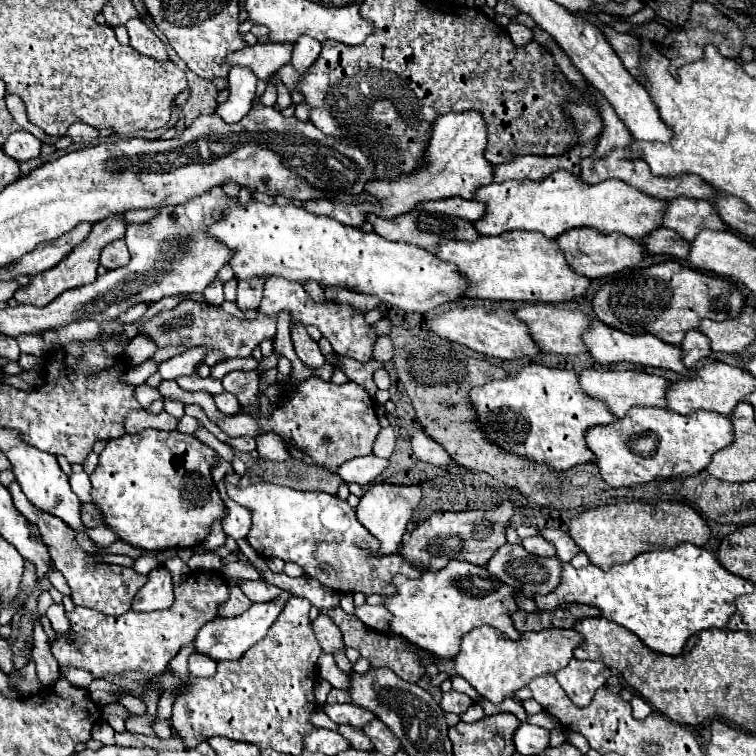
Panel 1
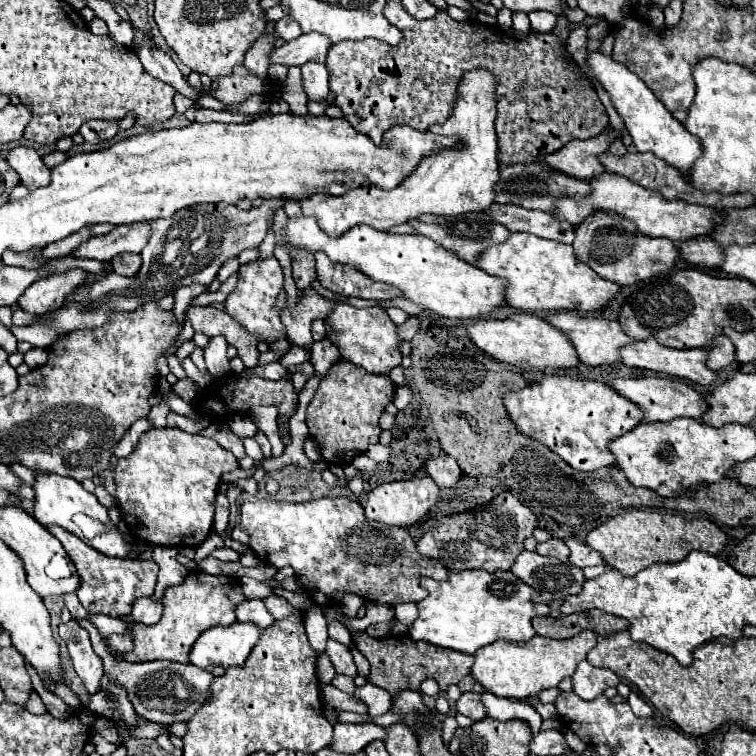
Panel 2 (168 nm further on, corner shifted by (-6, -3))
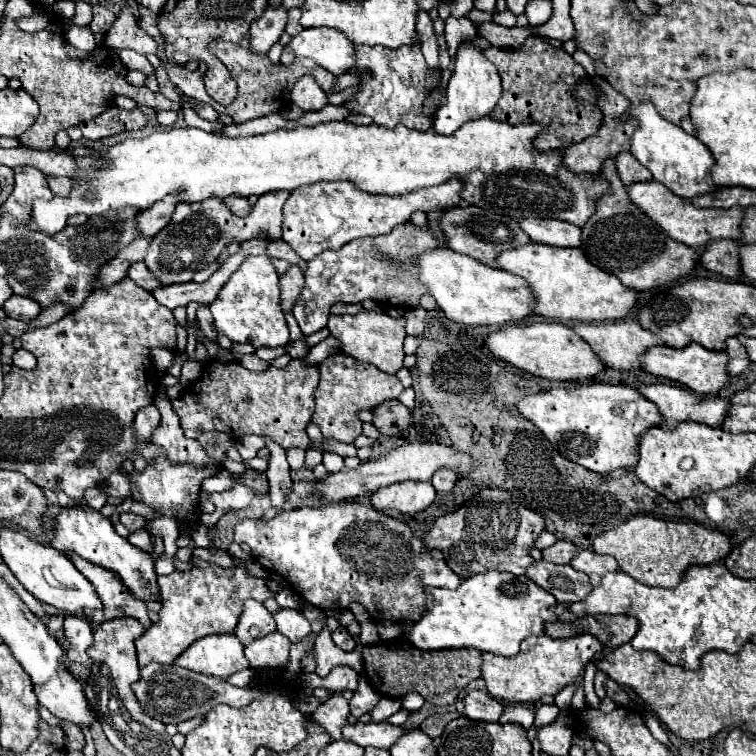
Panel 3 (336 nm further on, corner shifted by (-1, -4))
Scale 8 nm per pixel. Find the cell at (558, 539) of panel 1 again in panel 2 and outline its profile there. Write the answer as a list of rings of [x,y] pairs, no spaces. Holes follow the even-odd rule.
[[[574,539],[566,541],[566,545],[570,547],[570,563],[584,569],[584,567],[590,567],[590,565],[604,565],[606,561],[602,559],[602,555],[598,555],[592,547],[588,547],[586,543],[578,543]]]

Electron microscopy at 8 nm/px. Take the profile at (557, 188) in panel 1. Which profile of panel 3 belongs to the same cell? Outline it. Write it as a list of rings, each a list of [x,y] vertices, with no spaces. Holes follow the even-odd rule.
[[[651,180],[651,182],[633,182],[627,188],[627,194],[633,204],[639,206],[657,226],[661,226],[671,238],[677,242],[683,242],[691,248],[703,248],[709,240],[719,240],[719,238],[737,238],[737,230],[741,224],[741,214],[743,208],[733,206],[729,210],[721,208],[693,208],[687,204],[685,198],[675,196],[669,188],[665,188],[661,182]]]

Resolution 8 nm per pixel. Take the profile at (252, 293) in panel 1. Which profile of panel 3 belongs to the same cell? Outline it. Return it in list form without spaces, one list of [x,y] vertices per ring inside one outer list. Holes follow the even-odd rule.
[[[267,256],[247,258],[209,308],[215,332],[227,334],[233,342],[247,342],[255,348],[275,348],[289,342],[289,328],[279,306],[279,276]]]

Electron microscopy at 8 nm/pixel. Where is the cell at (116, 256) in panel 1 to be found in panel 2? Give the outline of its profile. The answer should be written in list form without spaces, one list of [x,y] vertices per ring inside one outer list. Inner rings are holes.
[[[122,253],[122,255],[116,255],[110,263],[114,267],[114,273],[124,277],[134,277],[134,273],[138,273],[142,265],[142,259],[140,255],[134,255],[134,253]]]

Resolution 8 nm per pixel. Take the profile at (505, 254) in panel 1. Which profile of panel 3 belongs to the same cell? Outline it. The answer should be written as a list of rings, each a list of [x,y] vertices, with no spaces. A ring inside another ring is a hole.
[[[527,242],[497,256],[497,266],[521,276],[533,292],[533,312],[565,322],[603,322],[627,316],[637,300],[637,292],[623,286],[615,276],[593,266],[579,248],[555,248]]]

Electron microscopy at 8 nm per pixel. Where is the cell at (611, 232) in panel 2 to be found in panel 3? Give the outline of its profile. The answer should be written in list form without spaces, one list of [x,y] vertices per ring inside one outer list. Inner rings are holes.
[[[607,158],[601,168],[601,178],[609,182],[609,192],[597,200],[593,216],[581,228],[581,250],[591,264],[617,276],[623,286],[631,290],[651,290],[657,286],[669,286],[675,280],[687,276],[699,260],[701,250],[689,248],[669,238],[655,222],[651,222],[629,200],[625,186],[617,174],[615,158]]]

